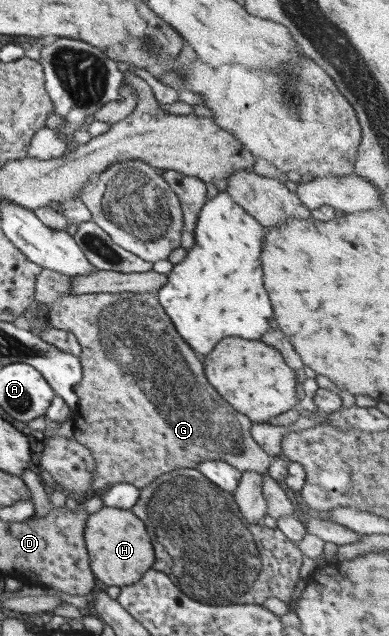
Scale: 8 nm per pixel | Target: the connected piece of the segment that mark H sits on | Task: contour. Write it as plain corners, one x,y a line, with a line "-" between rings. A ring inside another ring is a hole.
101,507
87,516
83,528
83,539
92,574
108,586
130,586
154,562
153,544
144,523
130,510

